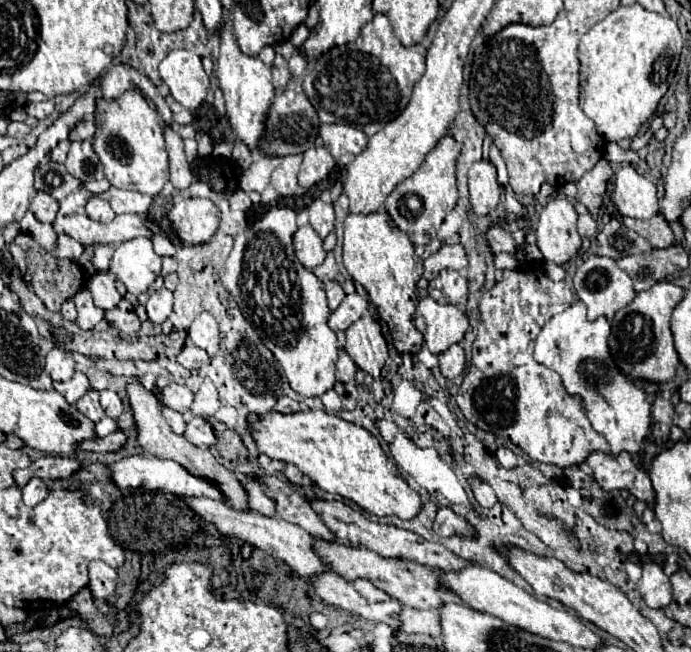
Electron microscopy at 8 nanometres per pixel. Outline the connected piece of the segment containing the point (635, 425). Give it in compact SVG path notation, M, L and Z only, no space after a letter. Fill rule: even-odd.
M578 300L568 310L552 316L542 326L536 338L534 358L540 364L558 372L570 394L582 396L594 430L608 440L614 456L620 450L638 456L650 428L650 404L646 402L646 394L640 388L636 388L622 372L618 372L608 350L608 336L608 320L598 318L594 322L588 322L586 304Z

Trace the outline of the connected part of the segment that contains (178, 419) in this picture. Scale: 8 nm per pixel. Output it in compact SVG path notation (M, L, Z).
M162 404L162 414L164 414L166 422L170 424L170 428L172 428L176 434L184 434L186 422L184 422L184 418L182 418L180 412L174 412L174 410L170 410L170 408L166 408L166 406Z

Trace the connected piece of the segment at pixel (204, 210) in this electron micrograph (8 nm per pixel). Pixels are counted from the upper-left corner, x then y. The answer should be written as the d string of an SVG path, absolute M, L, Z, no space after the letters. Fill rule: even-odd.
M186 198L172 206L168 220L182 242L204 244L218 230L220 214L208 198Z

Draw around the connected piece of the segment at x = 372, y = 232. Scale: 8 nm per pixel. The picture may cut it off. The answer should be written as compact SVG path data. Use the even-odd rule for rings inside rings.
M386 212L348 214L344 224L344 266L348 274L364 286L378 316L388 324L392 346L400 354L416 354L422 348L422 334L414 328L414 310L418 304L416 282L422 268L416 268L414 244L392 226Z

